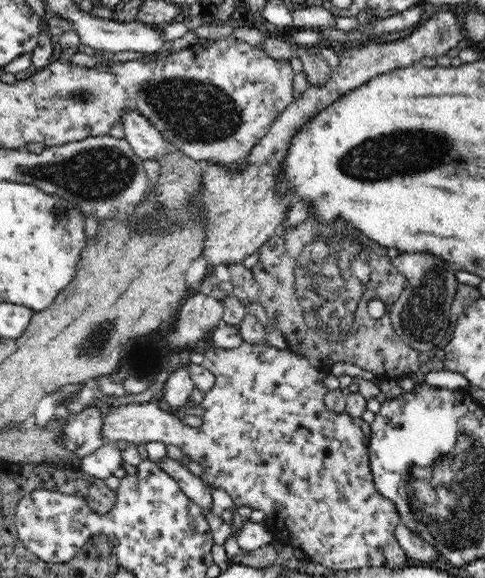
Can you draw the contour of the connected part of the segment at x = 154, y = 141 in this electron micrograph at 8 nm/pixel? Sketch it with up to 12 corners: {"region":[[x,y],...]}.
{"region":[[128,109],[120,126],[140,159],[159,162],[168,141],[140,111]]}

